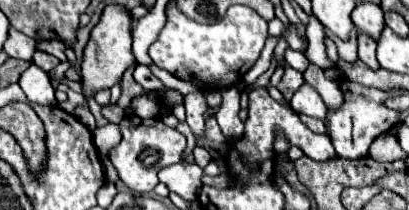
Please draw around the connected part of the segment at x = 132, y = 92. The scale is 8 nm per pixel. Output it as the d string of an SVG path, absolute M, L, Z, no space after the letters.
M131 66L125 74L123 74L123 78L121 78L121 86L123 86L123 94L121 94L121 98L117 100L117 106L119 108L123 108L125 110L125 114L133 114L133 108L131 108L131 102L137 98L137 96L141 96L145 90L133 80L133 68L135 66Z

